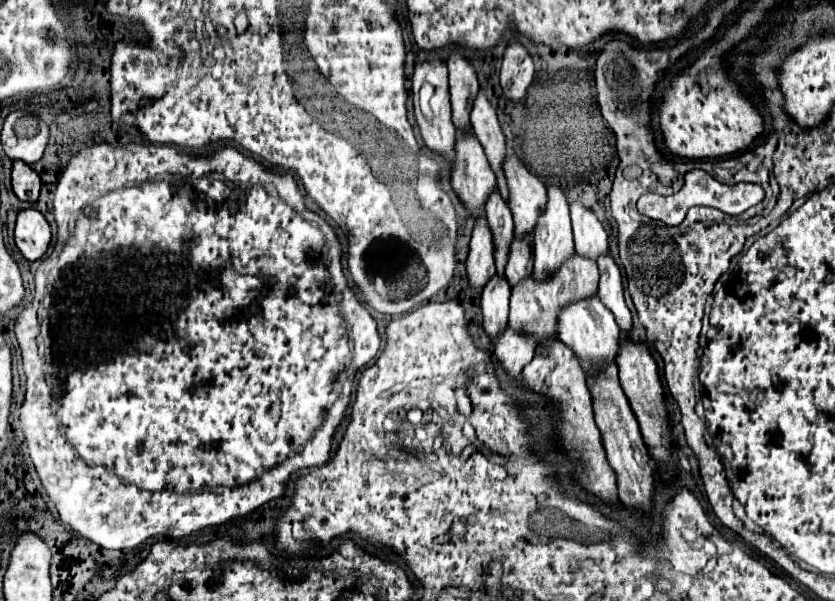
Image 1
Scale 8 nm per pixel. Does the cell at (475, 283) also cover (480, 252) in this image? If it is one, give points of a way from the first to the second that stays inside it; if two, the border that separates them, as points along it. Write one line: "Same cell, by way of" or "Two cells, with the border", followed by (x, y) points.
Same cell, by way of (483, 261)

